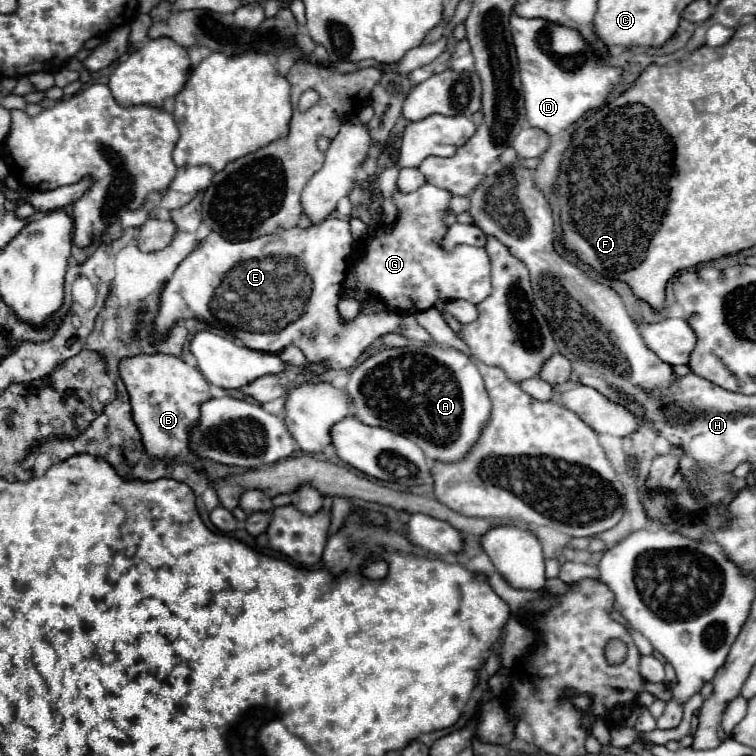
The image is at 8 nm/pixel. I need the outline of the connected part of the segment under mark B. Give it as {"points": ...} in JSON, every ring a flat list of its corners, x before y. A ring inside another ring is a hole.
{"points":[[150,354,150,356,134,356,134,358,124,358,120,362,120,376,128,388,130,402,132,402,132,418,142,434,142,444,144,450,154,456,154,458,176,458,178,454,186,456,190,454,188,450,188,432,194,424,198,424,200,416,200,404,210,400,210,384,204,380,198,368,188,366,184,360,178,356,168,356,168,354]]}

